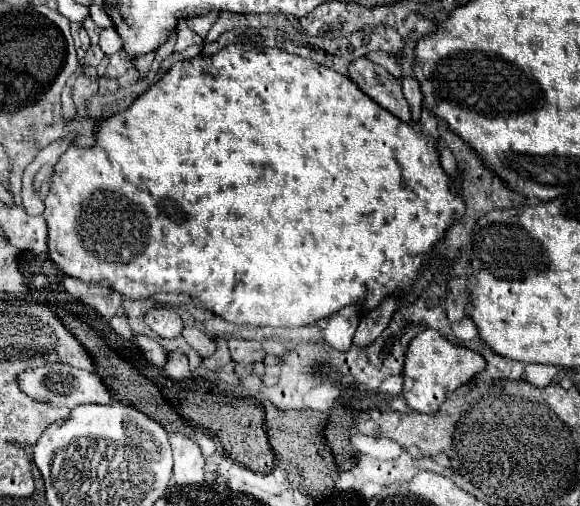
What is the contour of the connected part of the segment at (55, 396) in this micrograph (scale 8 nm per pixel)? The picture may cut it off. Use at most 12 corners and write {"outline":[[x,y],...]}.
{"outline":[[66,363],[18,373],[22,393],[74,409],[112,403],[100,377]]}

